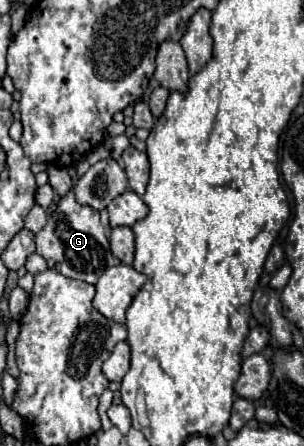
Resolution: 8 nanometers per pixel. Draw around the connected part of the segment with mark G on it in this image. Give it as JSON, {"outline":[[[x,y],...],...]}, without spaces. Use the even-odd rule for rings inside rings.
{"outline":[[[69,192],[65,198],[59,200],[57,208],[51,212],[47,226],[37,232],[37,254],[41,254],[49,268],[75,280],[83,280],[95,284],[99,276],[109,268],[119,264],[119,260],[109,250],[107,228],[99,222],[99,212],[91,206],[81,206],[75,202],[75,196]]]}

